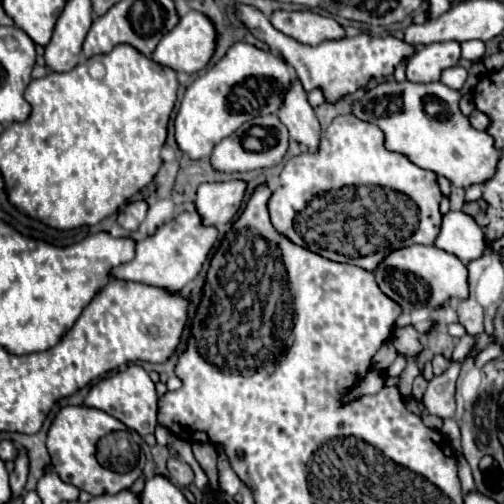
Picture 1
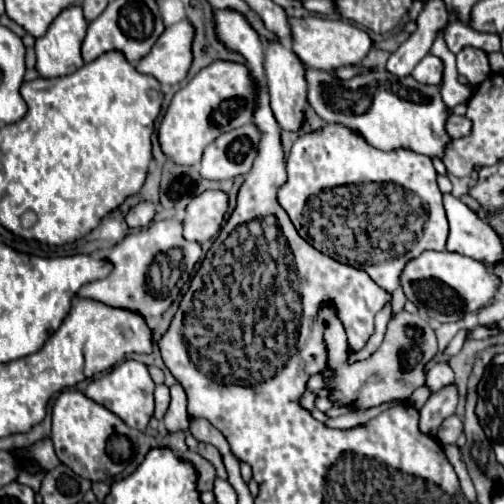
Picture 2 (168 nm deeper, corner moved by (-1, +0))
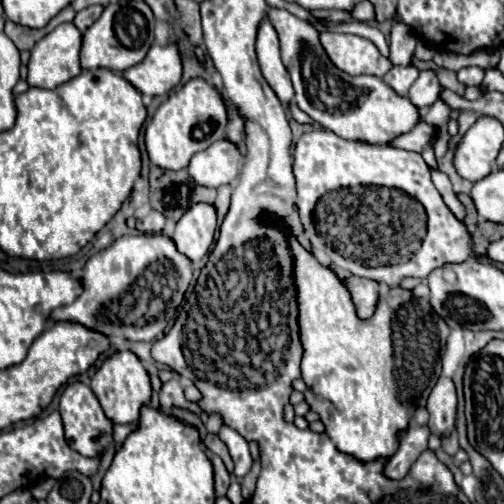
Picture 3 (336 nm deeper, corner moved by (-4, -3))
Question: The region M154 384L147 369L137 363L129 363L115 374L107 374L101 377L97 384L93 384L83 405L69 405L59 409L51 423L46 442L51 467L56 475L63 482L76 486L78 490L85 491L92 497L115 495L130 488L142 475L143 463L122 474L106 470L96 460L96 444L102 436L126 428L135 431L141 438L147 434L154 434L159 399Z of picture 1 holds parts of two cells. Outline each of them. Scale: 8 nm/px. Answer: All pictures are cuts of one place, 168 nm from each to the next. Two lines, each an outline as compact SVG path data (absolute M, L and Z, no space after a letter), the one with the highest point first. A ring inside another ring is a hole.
M129 363L115 374L107 374L101 377L97 384L93 384L83 405L106 412L143 438L147 434L154 434L157 425L159 397L156 395L154 384L147 369L137 363Z
M69 405L59 409L51 424L47 435L47 450L51 458L51 467L63 482L76 486L78 490L85 491L92 497L97 497L103 496L103 494L115 495L122 490L127 490L142 475L143 463L122 474L114 472L114 470L106 470L98 464L98 460L96 460L98 440L102 436L108 436L110 432L127 428L106 412L86 405Z

